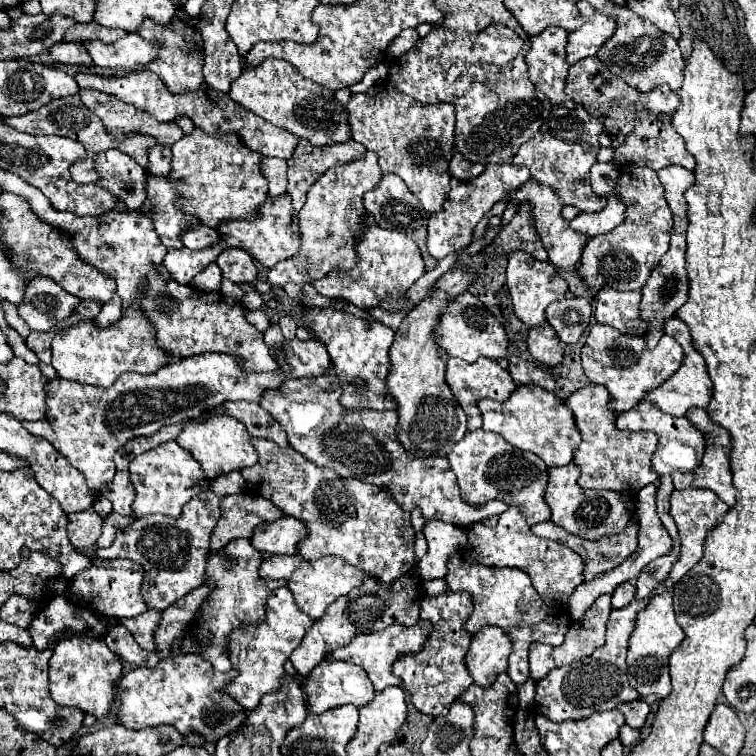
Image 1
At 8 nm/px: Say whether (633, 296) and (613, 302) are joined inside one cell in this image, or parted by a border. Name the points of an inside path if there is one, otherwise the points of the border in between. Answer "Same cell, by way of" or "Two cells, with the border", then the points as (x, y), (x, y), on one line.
Same cell, by way of (622, 295)

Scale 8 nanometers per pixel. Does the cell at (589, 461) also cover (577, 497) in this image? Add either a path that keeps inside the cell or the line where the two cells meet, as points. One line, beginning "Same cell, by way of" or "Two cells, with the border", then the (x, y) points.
Two cells, with the border (573, 462), (581, 469), (581, 475), (577, 480), (580, 487), (595, 490), (611, 489), (634, 498)

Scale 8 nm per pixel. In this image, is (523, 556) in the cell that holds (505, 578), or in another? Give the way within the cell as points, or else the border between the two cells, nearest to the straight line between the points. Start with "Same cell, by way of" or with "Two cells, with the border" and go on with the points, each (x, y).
Two cells, with the border (462, 550), (478, 563), (491, 568), (521, 569), (530, 576), (532, 585), (542, 598), (542, 601), (552, 608)

